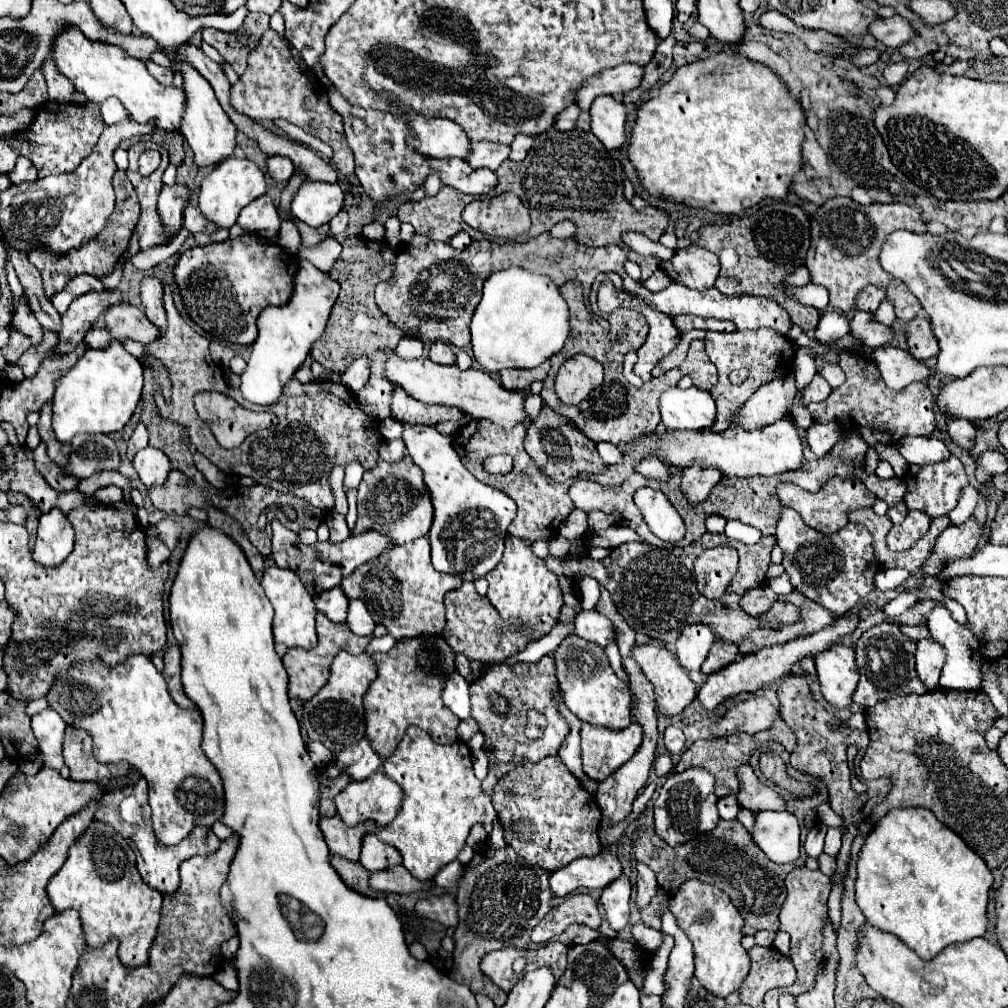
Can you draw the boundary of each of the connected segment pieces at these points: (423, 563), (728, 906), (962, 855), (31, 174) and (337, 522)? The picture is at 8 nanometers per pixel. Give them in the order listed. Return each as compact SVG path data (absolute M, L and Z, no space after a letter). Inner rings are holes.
M429 537L415 539L407 545L393 545L377 559L363 563L345 577L341 589L349 597L363 599L373 615L373 621L385 625L395 639L417 637L421 633L441 633L445 627L443 597L447 591L461 587L463 579L435 571L429 559Z
M689 879L673 895L671 911L695 947L695 977L699 983L717 997L727 997L737 991L749 973L749 955L741 945L741 927L745 921L737 907L733 907L729 895L709 883ZM701 915L705 915L705 921L697 921Z
M895 809L895 811L889 811L885 815L885 819L881 819L881 823L877 823L873 827L873 831L867 835L865 845L861 849L861 855L859 855L859 861L857 861L857 883L855 883L855 887L857 887L857 905L863 911L865 919L873 927L877 927L877 929L881 929L885 933L895 935L909 949L913 949L923 961L931 961L947 945L951 945L951 943L965 943L965 941L971 941L975 937L983 937L987 933L987 925L989 925L987 905L989 905L989 891L993 889L993 881L995 879L993 879L993 873L987 867L987 863L975 851L971 851L965 845L965 841L961 841L959 835L949 831L949 827L945 827L931 811L925 811L925 809Z
M19 157L15 169L9 173L11 183L23 183L23 181L35 181L37 179L37 169L29 161L29 157Z
M331 511L331 513L327 515L327 525L329 525L329 529L331 529L331 537L329 537L331 543L343 541L343 539L347 539L347 537L351 535L351 531L347 529L347 523L345 523L345 515L341 515L341 513L337 513L337 511Z

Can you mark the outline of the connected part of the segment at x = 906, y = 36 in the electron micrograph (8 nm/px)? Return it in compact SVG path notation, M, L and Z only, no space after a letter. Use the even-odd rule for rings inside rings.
M893 15L889 19L877 19L871 23L869 31L877 41L881 41L887 47L901 47L915 35L913 27L901 15Z

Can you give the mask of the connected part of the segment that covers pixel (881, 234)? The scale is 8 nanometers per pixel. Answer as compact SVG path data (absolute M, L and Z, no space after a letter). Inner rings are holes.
M837 197L817 209L817 213L811 217L811 247L807 251L805 263L811 271L811 281L823 285L829 291L829 307L833 311L845 315L855 311L857 291L865 289L867 285L883 285L887 287L887 299L895 303L895 313L901 321L909 321L919 315L923 307L917 303L917 297L905 287L905 283L901 283L901 279L893 279L893 275L885 273L885 269L877 265L877 255L885 239L897 229L927 233L921 213L901 203L857 205L853 199Z

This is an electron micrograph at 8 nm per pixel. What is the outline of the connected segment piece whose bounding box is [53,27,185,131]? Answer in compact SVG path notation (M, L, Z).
M69 27L65 33L57 37L53 45L53 57L57 69L69 77L79 93L83 93L89 101L101 103L107 97L119 97L131 119L137 123L153 123L163 131L179 131L181 113L185 111L185 91L183 87L163 87L163 83L155 83L153 75L149 75L143 61L129 57L121 47L97 43L87 39L79 29Z

